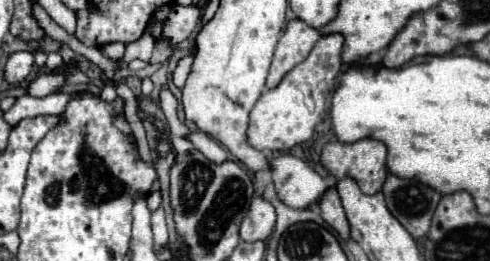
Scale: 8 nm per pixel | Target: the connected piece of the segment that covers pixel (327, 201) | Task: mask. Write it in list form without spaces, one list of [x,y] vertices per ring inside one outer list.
[[[328,188],[322,198],[318,200],[318,208],[320,208],[320,214],[322,218],[344,238],[348,240],[350,238],[350,230],[348,230],[348,220],[344,216],[344,208],[340,204],[340,196],[336,192],[336,188]]]

